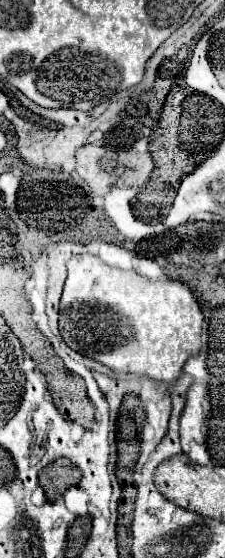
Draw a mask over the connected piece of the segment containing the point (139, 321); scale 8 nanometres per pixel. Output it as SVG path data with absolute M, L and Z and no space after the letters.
M84 253L84 255L74 255L68 261L68 277L60 299L58 323L60 323L60 335L66 341L66 345L78 351L80 355L90 357L114 371L144 375L156 381L172 383L172 379L178 379L184 361L196 355L202 347L204 317L198 307L198 301L184 283L172 279L150 281L138 275L136 271L110 267L98 257Z

